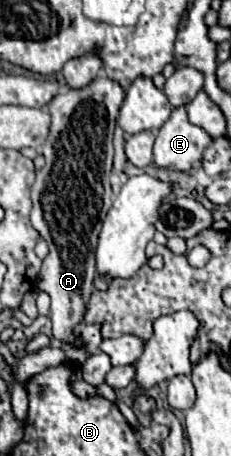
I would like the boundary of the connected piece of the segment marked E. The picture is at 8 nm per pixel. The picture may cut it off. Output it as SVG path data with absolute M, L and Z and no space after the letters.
M183 106L173 108L169 120L161 126L153 160L159 168L189 170L201 160L201 152L213 142L213 138L199 126L187 120L187 110Z

